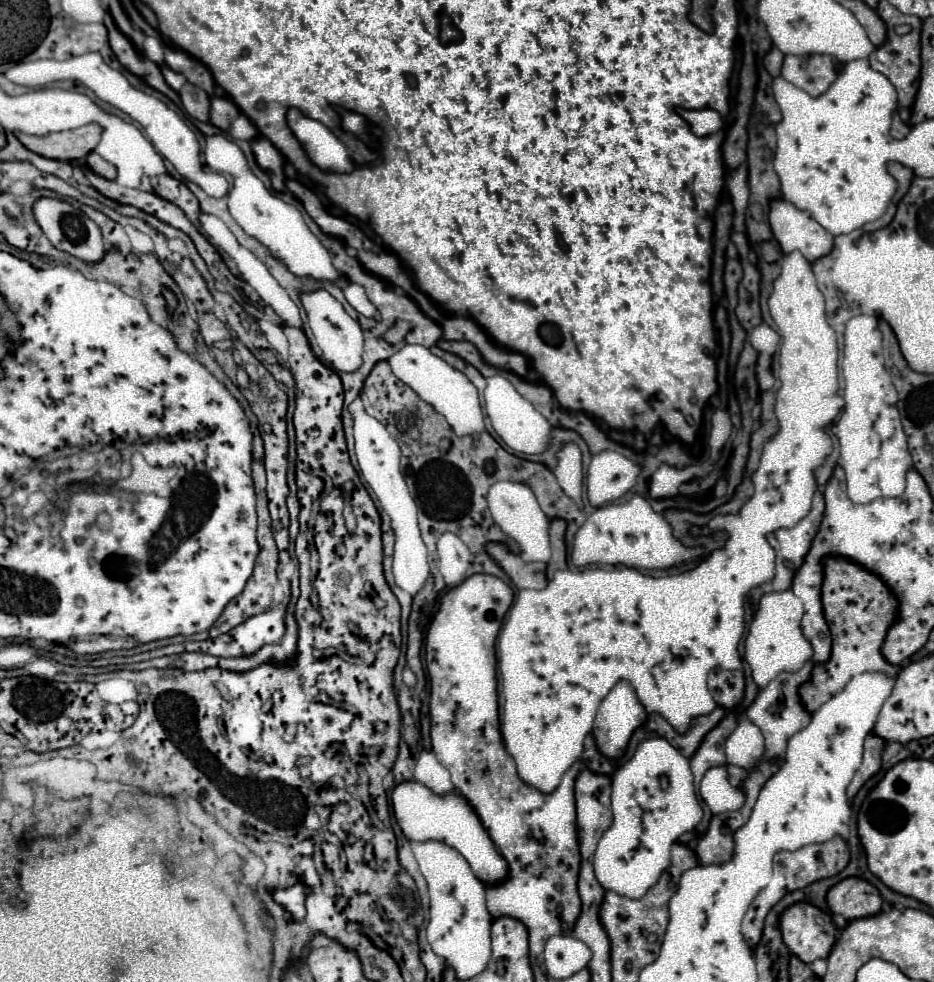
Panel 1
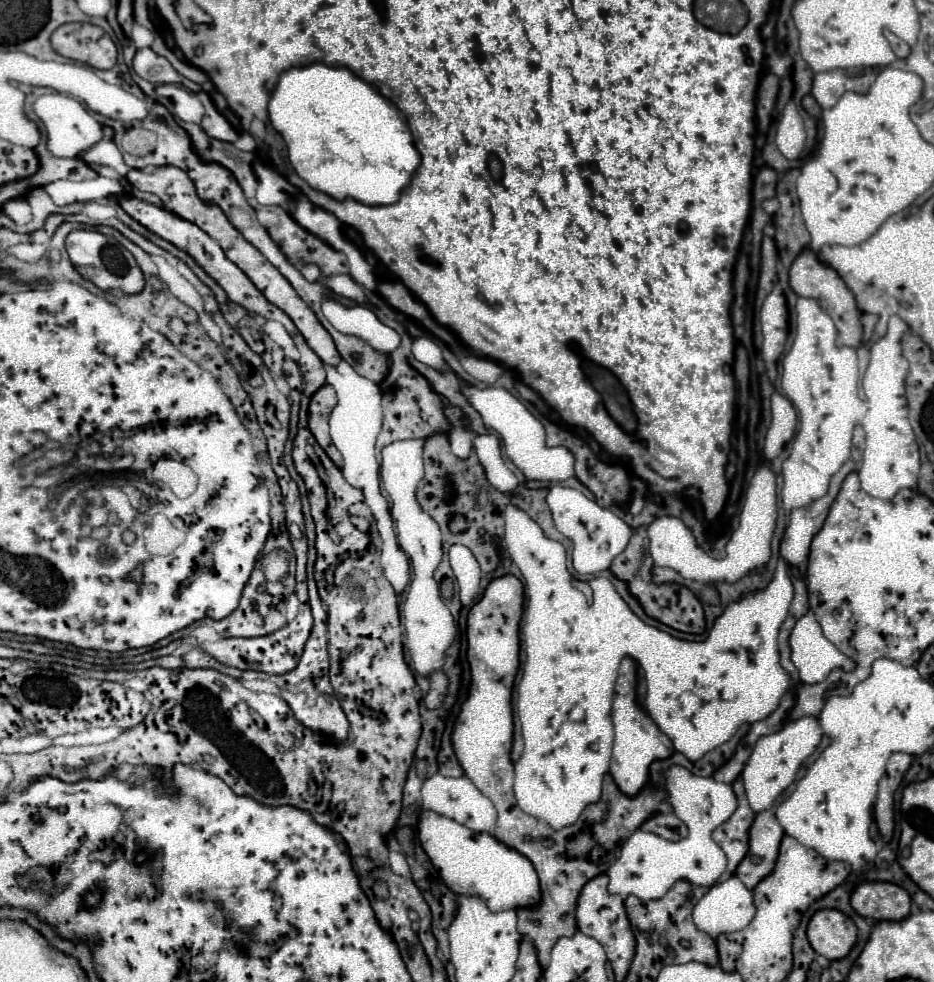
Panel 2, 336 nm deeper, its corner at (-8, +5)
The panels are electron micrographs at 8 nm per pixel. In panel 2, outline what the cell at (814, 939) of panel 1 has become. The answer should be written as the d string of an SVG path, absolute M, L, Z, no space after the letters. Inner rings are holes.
M818 910L808 924L812 948L828 960L842 960L856 944L858 928L840 910Z

